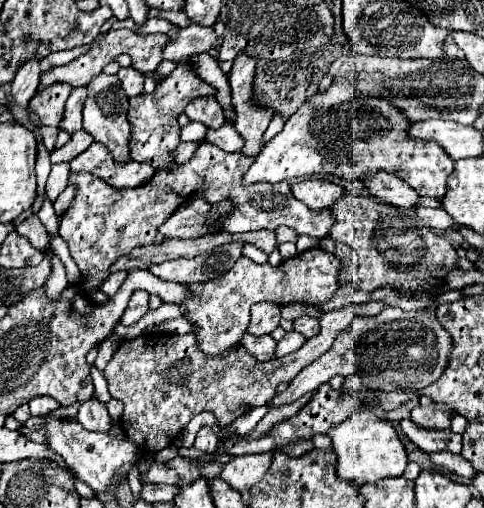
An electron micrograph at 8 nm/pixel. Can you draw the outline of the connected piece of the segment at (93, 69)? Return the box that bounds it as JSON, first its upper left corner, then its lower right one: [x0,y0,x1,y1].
[38,29,168,91]

